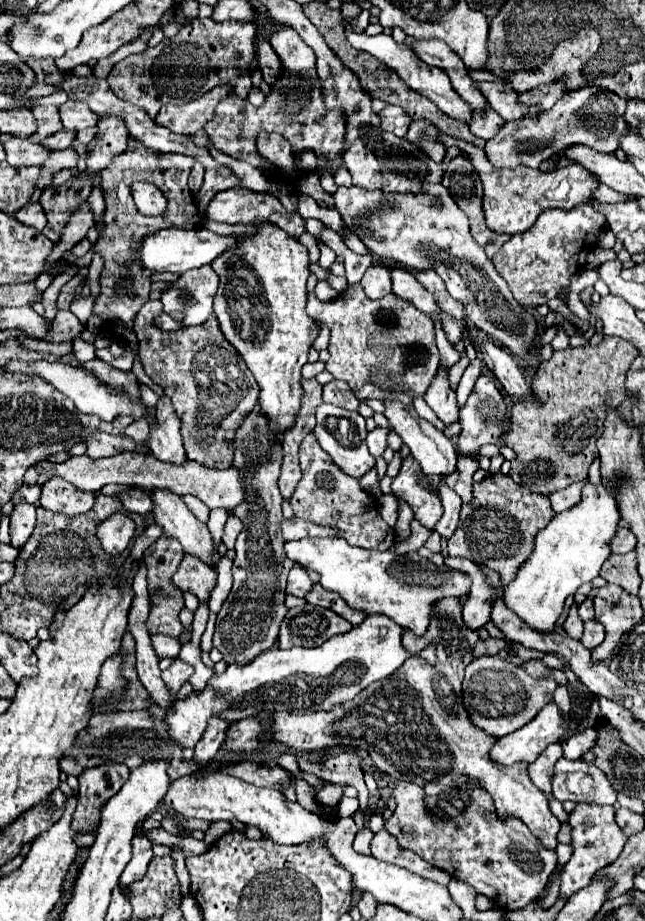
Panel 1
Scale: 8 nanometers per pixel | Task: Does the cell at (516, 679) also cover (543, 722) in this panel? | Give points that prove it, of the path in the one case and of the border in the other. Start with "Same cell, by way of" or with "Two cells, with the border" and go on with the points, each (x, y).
Two cells, with the border (498, 739), (526, 726), (537, 716), (539, 710), (542, 710), (549, 702), (553, 701)

